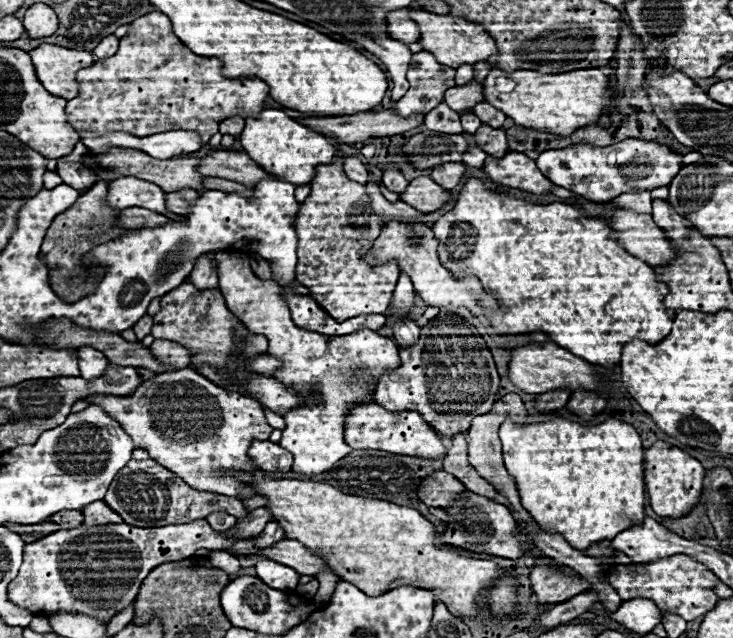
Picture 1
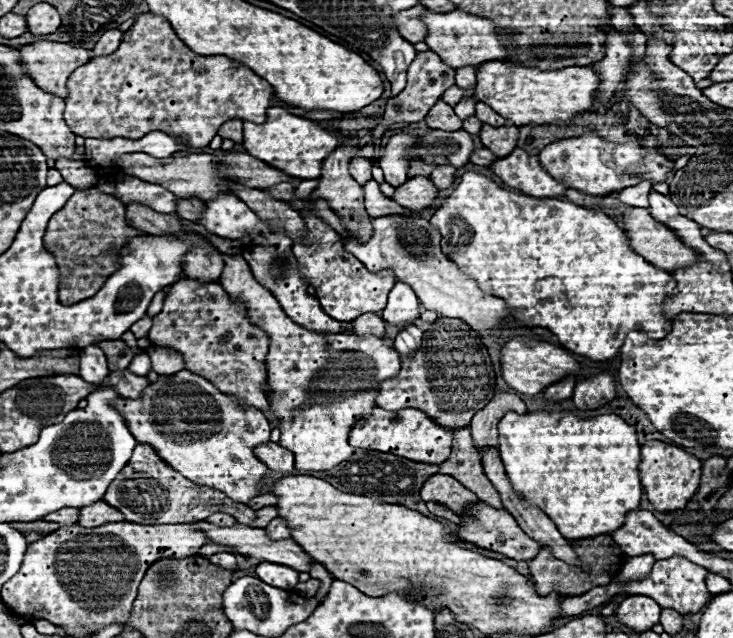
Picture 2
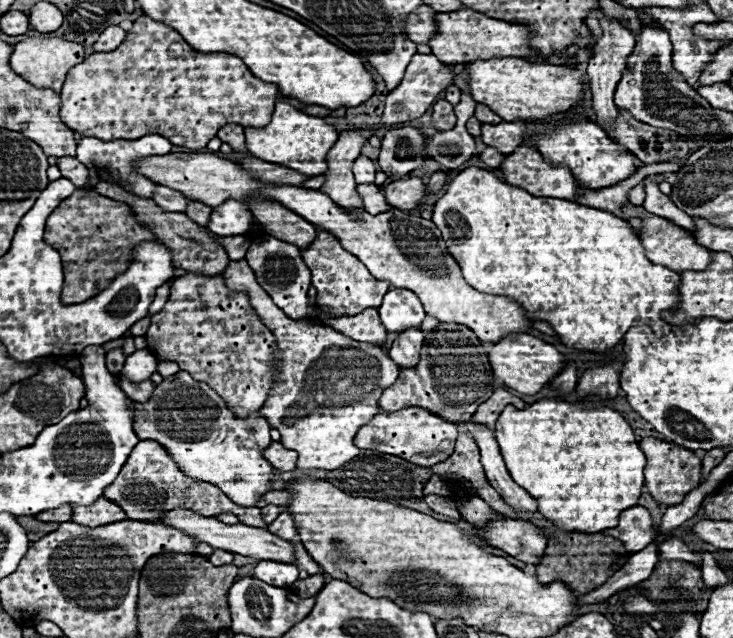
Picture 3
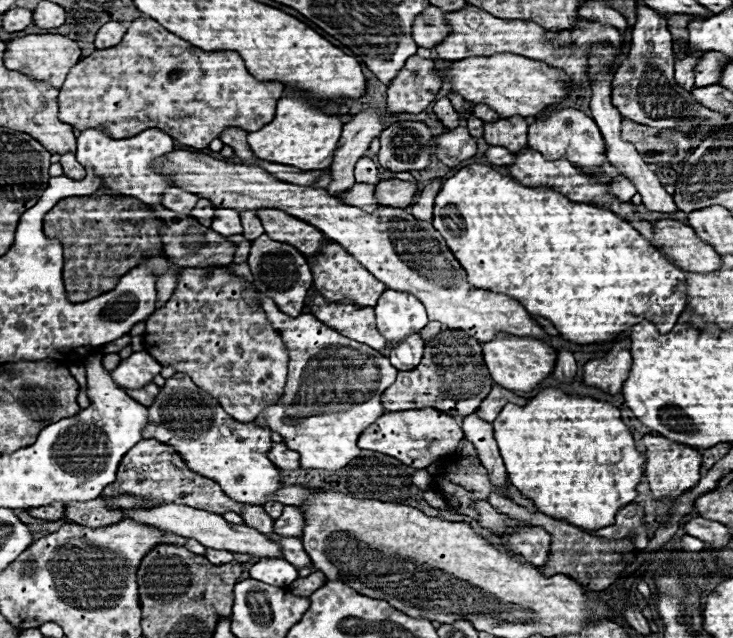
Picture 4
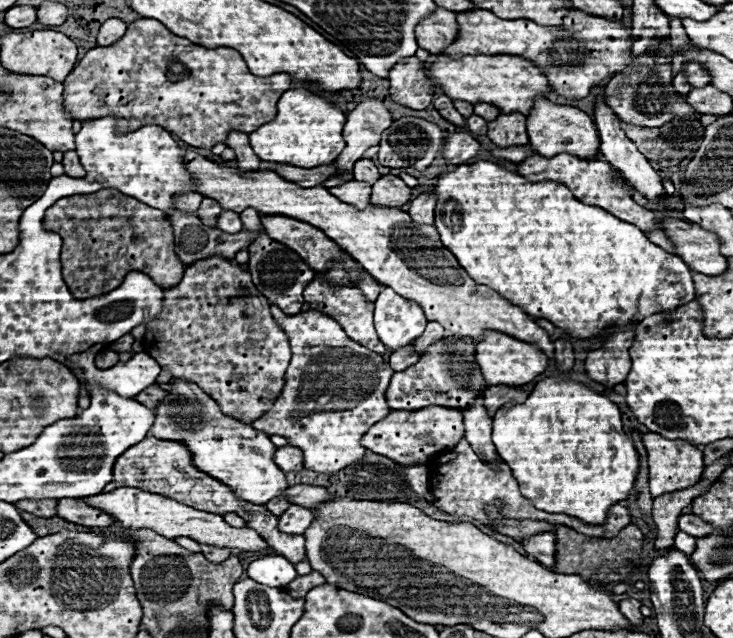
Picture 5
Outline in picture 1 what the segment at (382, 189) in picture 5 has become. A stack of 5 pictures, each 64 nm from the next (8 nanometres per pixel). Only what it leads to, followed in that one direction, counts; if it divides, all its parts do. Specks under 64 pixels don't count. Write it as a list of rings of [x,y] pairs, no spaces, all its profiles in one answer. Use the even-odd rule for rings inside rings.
[[[418,176],[400,194],[400,200],[406,202],[408,206],[412,206],[412,208],[428,214],[428,212],[438,210],[444,202],[452,200],[452,196],[448,194],[448,190],[444,190],[442,186],[438,186],[432,178]]]

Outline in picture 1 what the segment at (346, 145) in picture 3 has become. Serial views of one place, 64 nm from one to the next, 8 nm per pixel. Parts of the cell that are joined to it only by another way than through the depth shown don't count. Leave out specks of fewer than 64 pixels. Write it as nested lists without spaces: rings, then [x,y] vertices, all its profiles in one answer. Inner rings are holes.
[[[336,156],[330,164],[322,164],[316,168],[316,178],[312,180],[310,196],[300,204],[296,236],[298,236],[298,266],[296,266],[296,280],[310,288],[310,296],[338,322],[362,316],[362,314],[384,314],[394,286],[398,282],[398,266],[396,262],[388,262],[382,266],[368,266],[362,260],[362,252],[370,248],[370,244],[378,238],[378,230],[388,218],[376,216],[370,208],[370,198],[366,194],[366,186],[350,180],[342,172],[342,160],[346,156]]]

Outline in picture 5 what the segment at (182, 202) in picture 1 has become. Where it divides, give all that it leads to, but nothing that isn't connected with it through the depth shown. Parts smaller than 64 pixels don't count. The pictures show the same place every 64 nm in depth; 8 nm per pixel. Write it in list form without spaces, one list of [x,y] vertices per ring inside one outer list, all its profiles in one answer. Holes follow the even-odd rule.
[[[204,198],[196,214],[200,216],[200,220],[202,220],[206,226],[216,226],[216,222],[218,222],[218,216],[222,214],[222,208],[220,208],[220,204],[218,204],[216,200]]]

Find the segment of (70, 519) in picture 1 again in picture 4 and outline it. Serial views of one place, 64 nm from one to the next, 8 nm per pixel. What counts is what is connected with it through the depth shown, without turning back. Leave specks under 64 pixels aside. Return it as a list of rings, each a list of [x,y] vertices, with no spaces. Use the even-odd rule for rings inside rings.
[[[58,502],[58,504],[50,504],[46,508],[30,508],[28,514],[34,518],[42,518],[42,520],[60,520],[60,518],[64,518],[64,504]]]

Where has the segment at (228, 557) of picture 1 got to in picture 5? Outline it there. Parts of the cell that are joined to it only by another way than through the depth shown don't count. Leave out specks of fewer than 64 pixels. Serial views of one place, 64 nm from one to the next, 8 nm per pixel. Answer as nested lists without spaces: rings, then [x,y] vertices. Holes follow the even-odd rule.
[[[200,544],[200,552],[214,564],[220,564],[222,560],[226,560],[232,554],[230,548],[214,548],[210,544]]]

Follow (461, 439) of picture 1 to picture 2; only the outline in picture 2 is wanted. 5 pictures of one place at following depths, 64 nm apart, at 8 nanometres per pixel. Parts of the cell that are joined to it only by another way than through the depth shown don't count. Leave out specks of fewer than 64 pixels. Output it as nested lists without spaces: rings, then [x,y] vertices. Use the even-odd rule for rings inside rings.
[[[458,428],[454,434],[454,446],[452,454],[446,462],[438,466],[438,472],[446,472],[448,476],[454,476],[458,482],[462,482],[466,488],[470,488],[480,500],[494,508],[504,508],[500,494],[490,484],[482,470],[482,462],[478,458],[478,452],[472,444],[470,428]]]

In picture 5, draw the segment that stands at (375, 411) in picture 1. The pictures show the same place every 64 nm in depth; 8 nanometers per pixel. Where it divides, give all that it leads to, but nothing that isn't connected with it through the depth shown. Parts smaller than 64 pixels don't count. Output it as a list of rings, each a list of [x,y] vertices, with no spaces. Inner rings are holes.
[[[426,406],[420,410],[394,410],[374,424],[362,437],[361,444],[372,452],[400,464],[426,464],[434,454],[454,448],[464,436],[464,418],[456,408]]]

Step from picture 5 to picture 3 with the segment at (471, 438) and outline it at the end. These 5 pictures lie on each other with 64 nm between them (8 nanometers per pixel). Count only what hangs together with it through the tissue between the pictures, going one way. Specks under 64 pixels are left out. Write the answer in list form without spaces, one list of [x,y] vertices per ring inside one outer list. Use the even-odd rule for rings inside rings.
[[[474,420],[466,422],[466,430],[470,432],[470,436],[476,440],[478,448],[480,448],[480,456],[482,456],[482,466],[486,470],[486,478],[490,482],[490,486],[496,488],[496,492],[514,508],[514,500],[516,500],[516,508],[518,510],[536,510],[538,504],[532,496],[528,496],[520,486],[514,484],[514,480],[510,478],[502,454],[498,450],[498,442],[494,438],[494,432],[488,430],[482,424],[476,424]]]

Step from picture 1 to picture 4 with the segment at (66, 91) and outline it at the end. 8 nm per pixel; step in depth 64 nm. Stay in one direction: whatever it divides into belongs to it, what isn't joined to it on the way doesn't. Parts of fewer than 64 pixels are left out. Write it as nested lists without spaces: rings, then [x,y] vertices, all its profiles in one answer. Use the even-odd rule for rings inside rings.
[[[28,34],[22,38],[14,38],[6,42],[4,52],[4,66],[8,70],[16,70],[34,80],[44,80],[56,88],[62,86],[66,74],[74,64],[78,64],[78,60],[80,60],[80,46],[62,34]]]

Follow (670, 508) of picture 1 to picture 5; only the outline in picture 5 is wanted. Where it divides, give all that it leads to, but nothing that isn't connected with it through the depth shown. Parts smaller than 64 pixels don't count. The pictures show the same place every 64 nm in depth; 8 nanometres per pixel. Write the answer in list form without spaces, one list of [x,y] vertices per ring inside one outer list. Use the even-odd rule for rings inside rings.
[[[654,432],[642,434],[642,440],[648,450],[652,498],[690,488],[700,480],[704,472],[704,458],[702,458],[702,452],[694,444],[690,444],[688,440],[666,440],[664,436],[658,436]]]

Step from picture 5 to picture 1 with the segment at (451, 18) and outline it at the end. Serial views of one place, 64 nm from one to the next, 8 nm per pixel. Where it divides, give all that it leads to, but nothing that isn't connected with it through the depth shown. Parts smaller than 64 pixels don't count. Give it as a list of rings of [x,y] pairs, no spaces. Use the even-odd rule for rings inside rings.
[[[392,10],[386,16],[388,20],[388,32],[396,38],[402,40],[404,44],[412,44],[420,40],[420,28],[410,20],[410,10]]]

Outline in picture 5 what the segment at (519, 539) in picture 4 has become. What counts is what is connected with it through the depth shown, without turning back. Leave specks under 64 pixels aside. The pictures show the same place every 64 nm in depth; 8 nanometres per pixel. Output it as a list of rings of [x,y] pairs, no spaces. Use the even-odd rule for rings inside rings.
[[[544,532],[538,536],[532,536],[524,542],[524,550],[534,556],[534,560],[538,560],[544,566],[552,566],[554,564],[554,554],[556,554],[556,536],[552,532]]]

